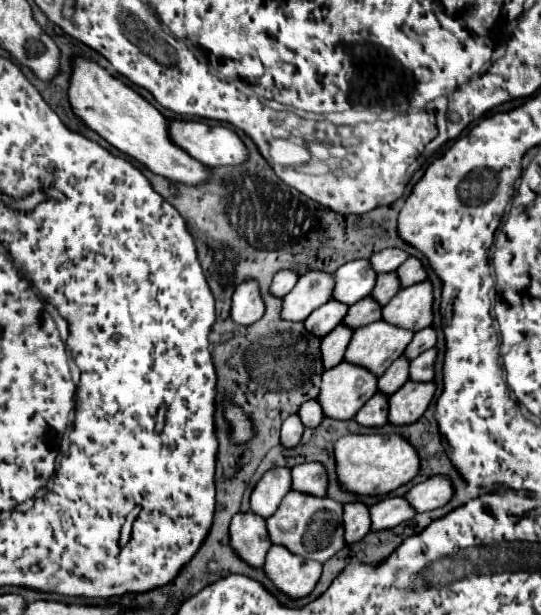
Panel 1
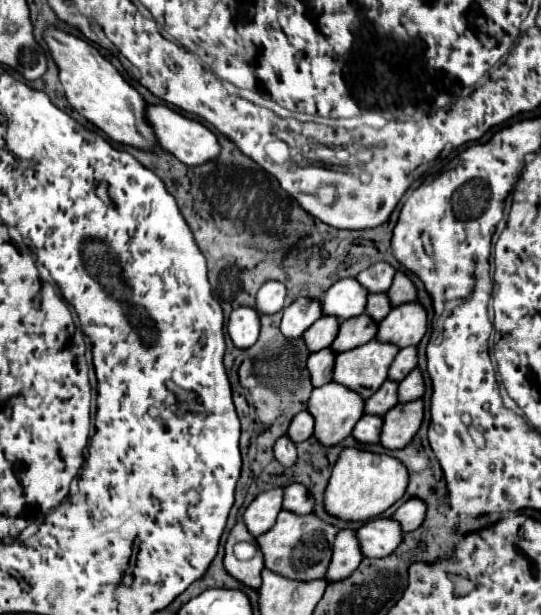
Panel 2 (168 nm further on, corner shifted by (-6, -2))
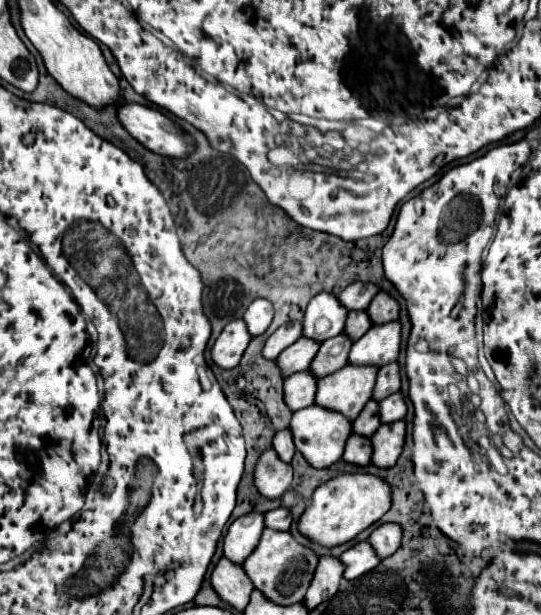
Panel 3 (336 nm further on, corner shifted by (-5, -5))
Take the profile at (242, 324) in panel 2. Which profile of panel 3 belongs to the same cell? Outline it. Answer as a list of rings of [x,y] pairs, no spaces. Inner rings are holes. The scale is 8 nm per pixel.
[[[234,319],[230,321],[222,333],[218,335],[218,339],[214,341],[212,349],[210,349],[210,357],[212,361],[220,367],[220,369],[232,369],[240,363],[240,357],[244,353],[244,349],[250,343],[250,333],[246,331],[246,325],[242,319]]]

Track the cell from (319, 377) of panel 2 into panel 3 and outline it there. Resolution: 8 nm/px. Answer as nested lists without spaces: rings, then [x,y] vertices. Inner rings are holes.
[[[310,371],[294,373],[292,377],[288,377],[288,381],[284,381],[284,401],[288,401],[288,409],[292,409],[292,413],[312,405],[314,395],[316,379]]]

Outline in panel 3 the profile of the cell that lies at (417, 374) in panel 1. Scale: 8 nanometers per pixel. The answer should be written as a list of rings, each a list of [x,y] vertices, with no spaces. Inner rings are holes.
[[[394,393],[380,401],[380,423],[394,423],[404,419],[406,415],[406,403],[402,399],[402,393]]]

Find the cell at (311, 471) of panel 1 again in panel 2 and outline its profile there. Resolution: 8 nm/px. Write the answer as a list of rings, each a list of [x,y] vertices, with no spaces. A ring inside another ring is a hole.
[[[293,482],[285,488],[285,500],[283,500],[283,508],[297,512],[297,514],[309,514],[313,512],[315,506],[315,498],[309,494],[307,486],[301,482]]]

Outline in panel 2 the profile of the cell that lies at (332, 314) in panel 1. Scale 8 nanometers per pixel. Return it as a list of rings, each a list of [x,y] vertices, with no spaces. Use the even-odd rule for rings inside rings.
[[[321,316],[311,328],[305,330],[305,342],[309,346],[309,352],[317,352],[317,350],[323,350],[327,346],[333,344],[333,338],[337,336],[339,332],[339,320],[337,318],[325,318]]]

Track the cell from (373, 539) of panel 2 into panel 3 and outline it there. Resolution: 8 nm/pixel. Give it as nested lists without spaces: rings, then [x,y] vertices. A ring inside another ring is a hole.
[[[360,541],[354,547],[350,547],[348,551],[344,551],[340,555],[340,561],[344,565],[344,579],[348,579],[348,581],[358,579],[360,575],[372,571],[380,563],[374,549],[366,541]]]

